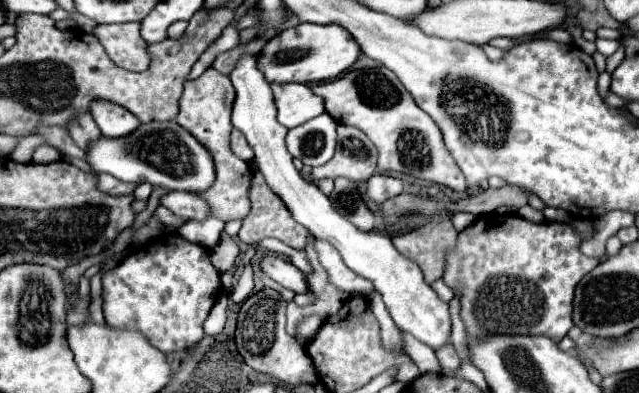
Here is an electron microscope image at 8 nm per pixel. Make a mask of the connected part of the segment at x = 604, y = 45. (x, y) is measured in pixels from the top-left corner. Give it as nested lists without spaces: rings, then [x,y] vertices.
[[[597,39],[595,45],[597,45],[597,51],[603,53],[605,57],[609,57],[613,51],[619,49],[619,41],[611,41],[611,39]]]

